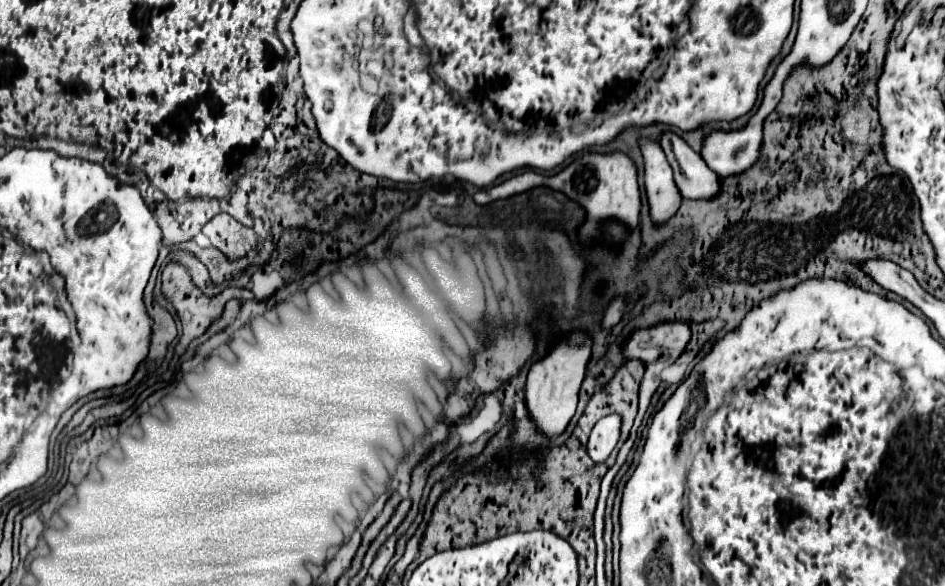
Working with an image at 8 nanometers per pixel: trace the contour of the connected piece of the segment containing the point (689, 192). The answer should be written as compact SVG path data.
M666 133L660 141L672 169L674 181L686 199L710 199L718 195L720 177L706 165L700 153L692 151L676 133Z

